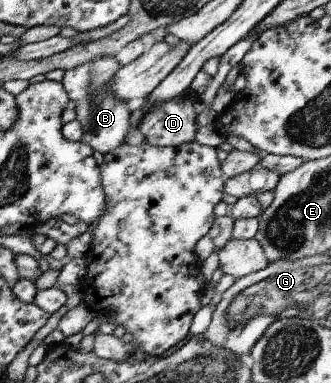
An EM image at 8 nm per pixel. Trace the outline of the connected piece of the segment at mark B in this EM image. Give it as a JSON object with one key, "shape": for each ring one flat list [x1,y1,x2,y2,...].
{"shape":[[99,56,65,71,61,80,69,106,75,110,75,119,84,129,81,143,88,145,92,152,98,152,101,156,125,143,125,134,130,128,127,102,125,100,119,102,107,92,107,82,113,78,113,74,119,68,119,64,115,64,114,56,105,56,105,58]]}

